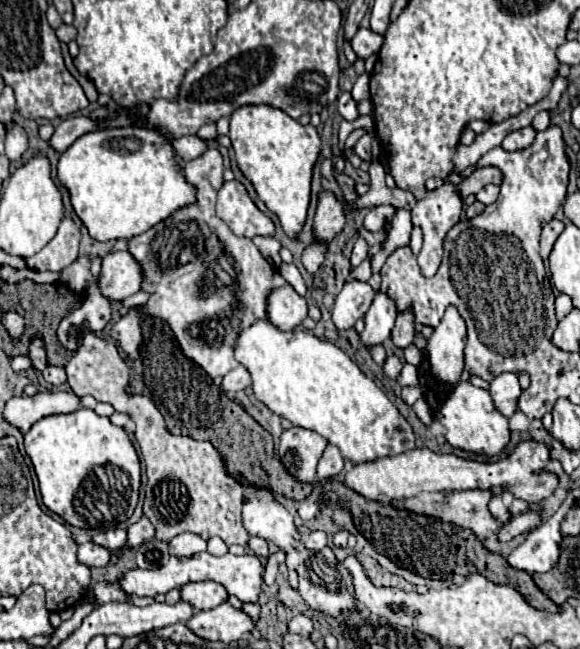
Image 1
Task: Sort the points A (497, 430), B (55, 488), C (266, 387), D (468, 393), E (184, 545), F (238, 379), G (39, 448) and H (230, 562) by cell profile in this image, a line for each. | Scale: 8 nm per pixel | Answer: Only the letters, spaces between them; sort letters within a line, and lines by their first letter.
A D
B G
C
E
F
H

